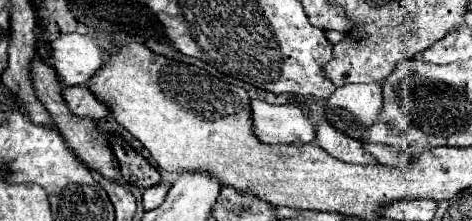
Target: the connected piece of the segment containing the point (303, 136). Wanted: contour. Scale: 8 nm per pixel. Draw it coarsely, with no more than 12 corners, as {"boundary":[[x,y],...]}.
{"boundary":[[251,101],[261,143],[309,143],[315,129],[297,105]]}

